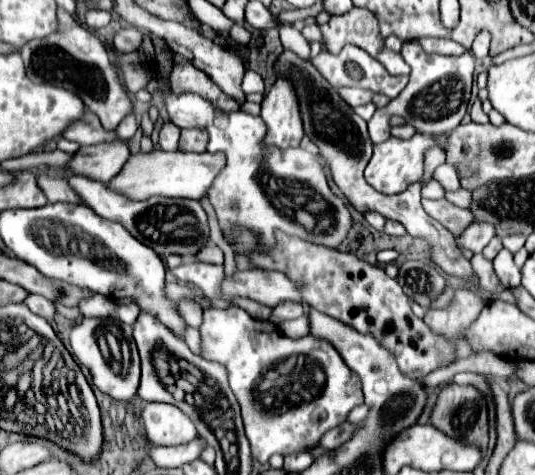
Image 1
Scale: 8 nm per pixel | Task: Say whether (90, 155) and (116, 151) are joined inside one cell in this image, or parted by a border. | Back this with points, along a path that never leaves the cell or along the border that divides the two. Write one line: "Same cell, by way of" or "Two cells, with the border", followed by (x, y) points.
Same cell, by way of (103, 158)

